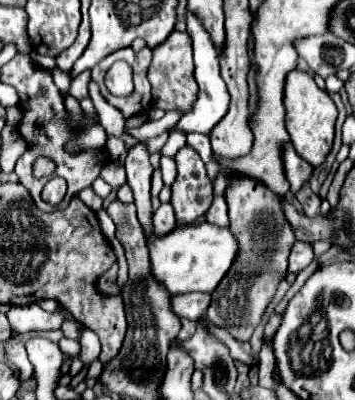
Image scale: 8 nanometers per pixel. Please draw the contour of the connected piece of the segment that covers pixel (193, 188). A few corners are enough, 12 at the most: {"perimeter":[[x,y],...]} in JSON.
{"perimeter":[[183,146],[175,160],[171,204],[177,224],[193,224],[211,206],[203,160]]}

